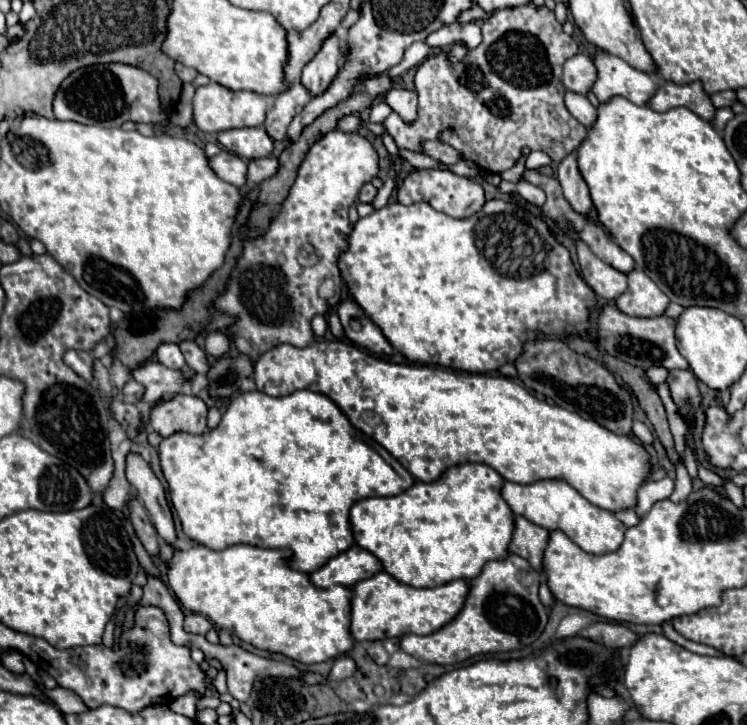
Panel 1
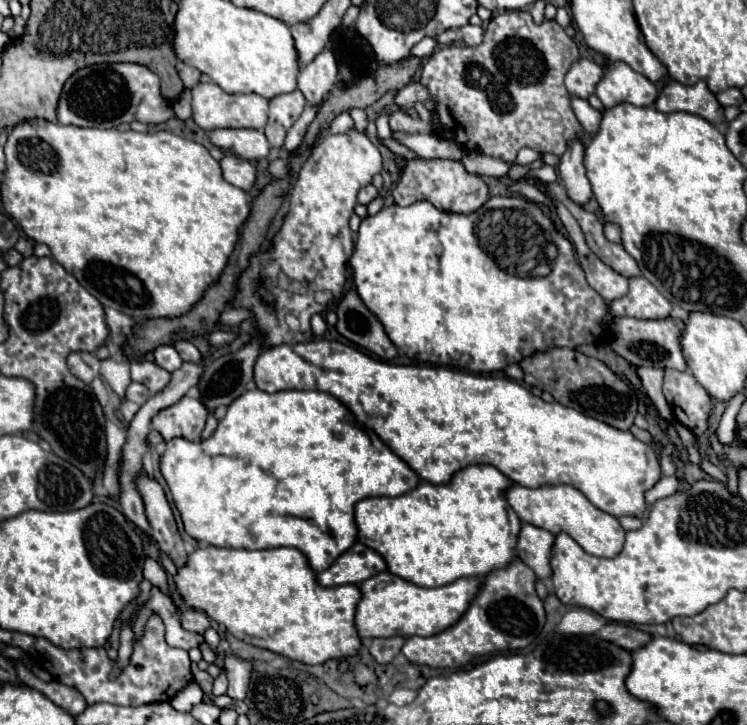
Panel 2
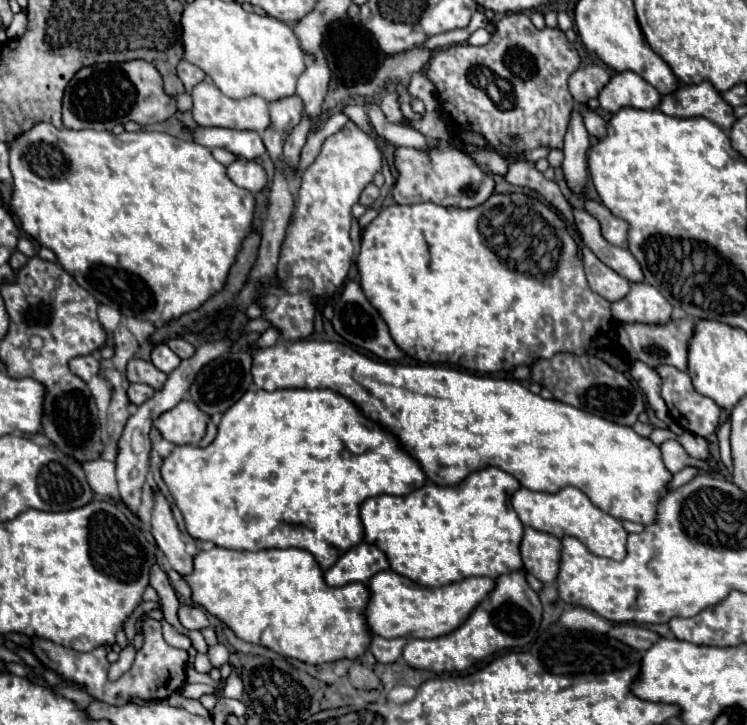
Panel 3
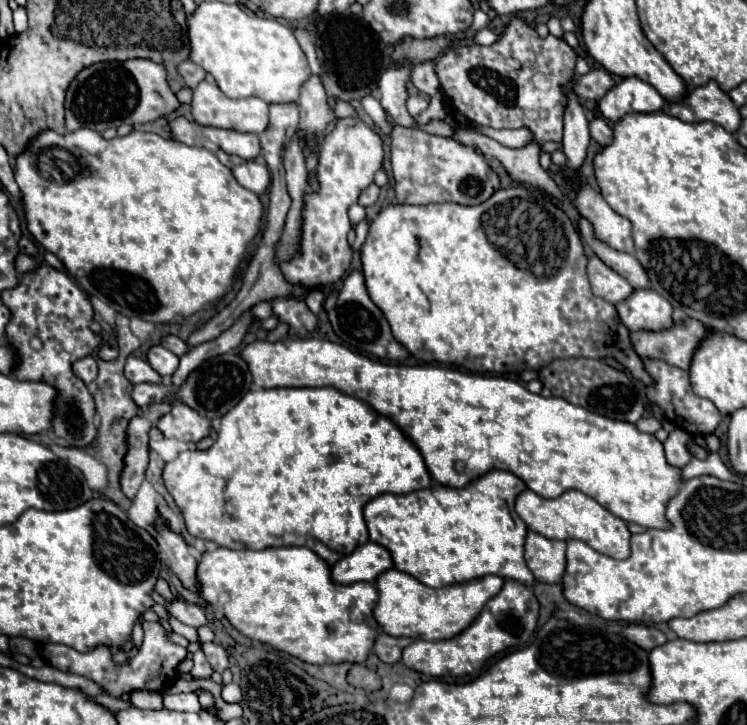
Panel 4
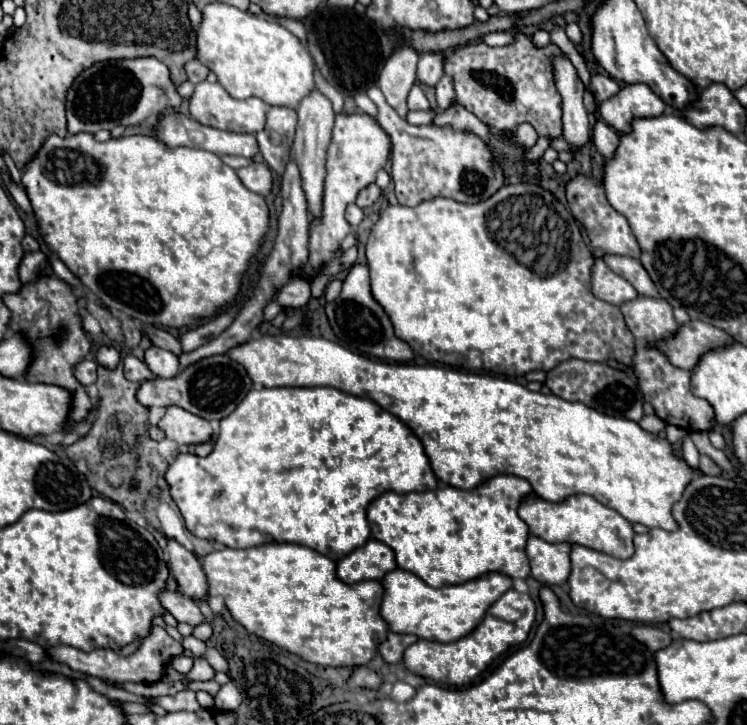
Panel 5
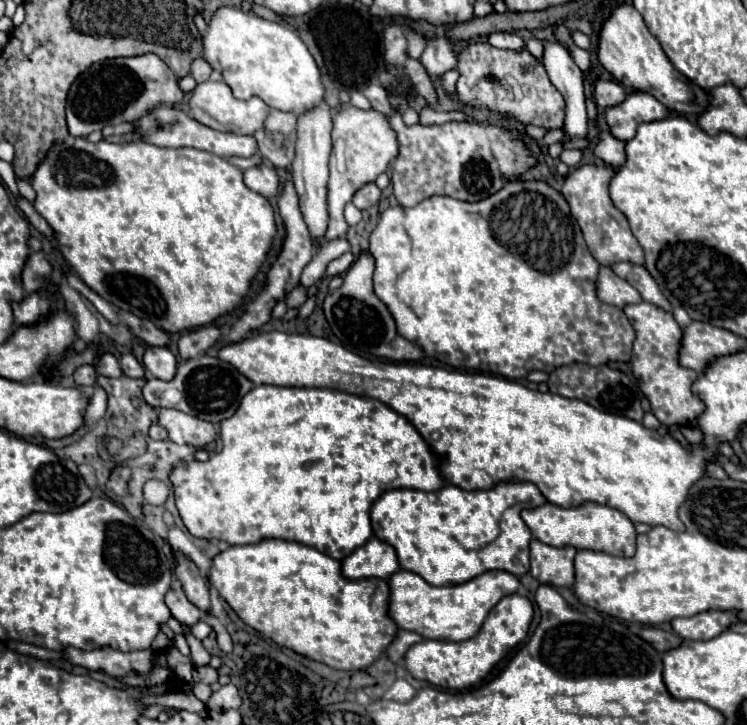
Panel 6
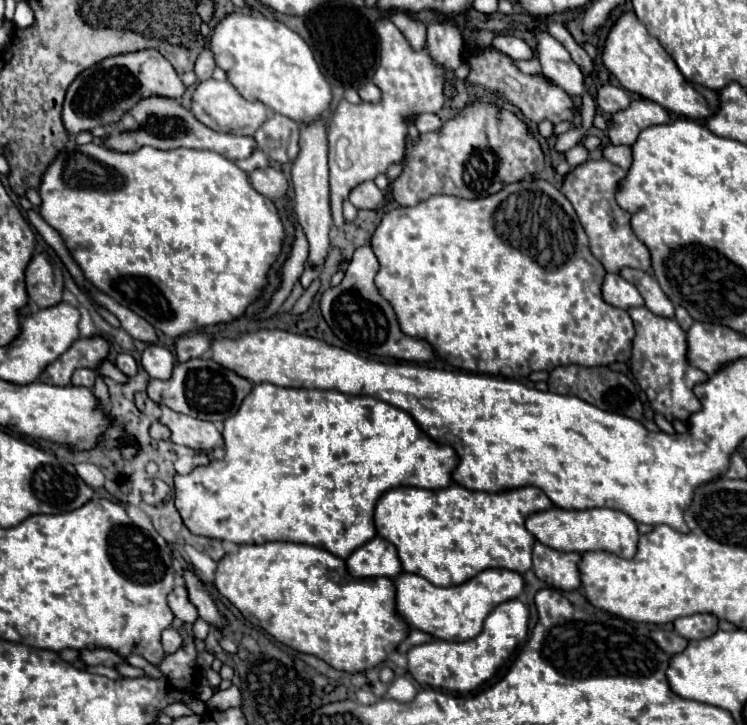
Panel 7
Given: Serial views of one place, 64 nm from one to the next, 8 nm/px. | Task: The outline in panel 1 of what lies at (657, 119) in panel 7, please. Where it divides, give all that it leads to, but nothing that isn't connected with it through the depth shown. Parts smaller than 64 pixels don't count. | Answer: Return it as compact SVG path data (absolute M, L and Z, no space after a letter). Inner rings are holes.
M598 50L594 64L598 68L598 80L592 92L600 102L608 102L612 96L624 96L630 102L644 106L652 98L652 92L656 92L656 82L650 74L632 68L618 56Z

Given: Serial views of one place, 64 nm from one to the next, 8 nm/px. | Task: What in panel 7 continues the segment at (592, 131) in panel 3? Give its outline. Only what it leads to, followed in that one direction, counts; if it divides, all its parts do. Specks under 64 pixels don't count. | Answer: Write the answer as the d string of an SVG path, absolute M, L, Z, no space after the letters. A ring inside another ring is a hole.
M608 144L604 148L604 158L608 158L610 162L618 164L624 170L628 170L630 164L632 164L632 150L628 146L612 146L612 144Z

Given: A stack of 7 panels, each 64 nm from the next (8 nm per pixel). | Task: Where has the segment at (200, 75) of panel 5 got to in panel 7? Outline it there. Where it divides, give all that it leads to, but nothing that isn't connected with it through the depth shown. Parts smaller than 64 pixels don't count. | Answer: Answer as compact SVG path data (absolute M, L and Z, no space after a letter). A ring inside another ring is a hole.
M208 48L202 50L202 54L200 54L198 60L196 60L196 68L194 68L198 80L208 80L208 78L212 78L214 68L216 68L216 62L214 62L212 52L210 52Z

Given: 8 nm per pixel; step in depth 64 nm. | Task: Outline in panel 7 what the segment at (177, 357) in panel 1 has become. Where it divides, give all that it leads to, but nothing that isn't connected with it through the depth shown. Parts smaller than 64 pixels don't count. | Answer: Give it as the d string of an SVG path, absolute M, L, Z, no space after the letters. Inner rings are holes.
M158 344L146 346L146 350L142 352L142 358L140 358L140 364L150 374L150 378L160 378L160 380L168 380L168 376L172 374L174 362L176 360L174 360L172 352Z

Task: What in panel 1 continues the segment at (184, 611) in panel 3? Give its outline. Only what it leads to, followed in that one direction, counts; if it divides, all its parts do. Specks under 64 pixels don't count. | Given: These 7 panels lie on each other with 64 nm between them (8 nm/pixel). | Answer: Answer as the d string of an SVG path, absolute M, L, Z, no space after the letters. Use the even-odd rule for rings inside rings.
M188 612L186 618L184 618L184 630L186 630L186 632L206 634L210 628L212 628L212 622L210 622L206 616L202 616L202 614Z

